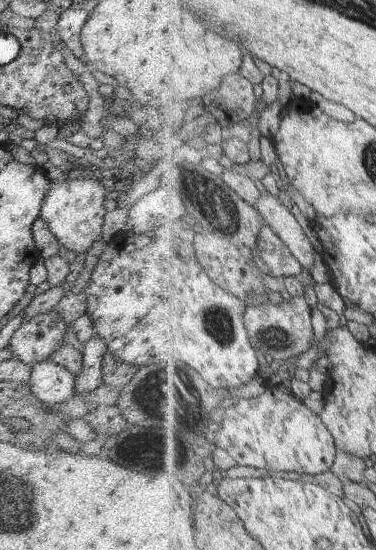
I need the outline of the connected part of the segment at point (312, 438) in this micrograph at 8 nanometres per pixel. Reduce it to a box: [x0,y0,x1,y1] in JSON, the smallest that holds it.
[215,383,337,474]

